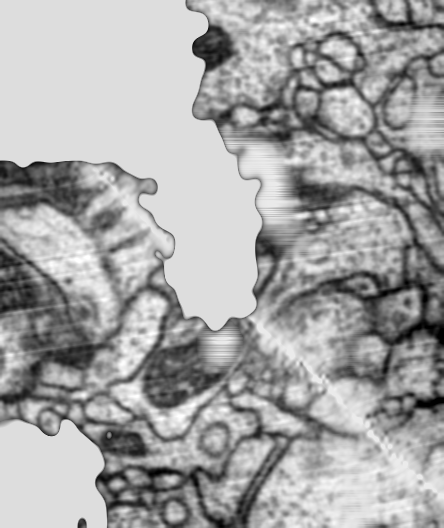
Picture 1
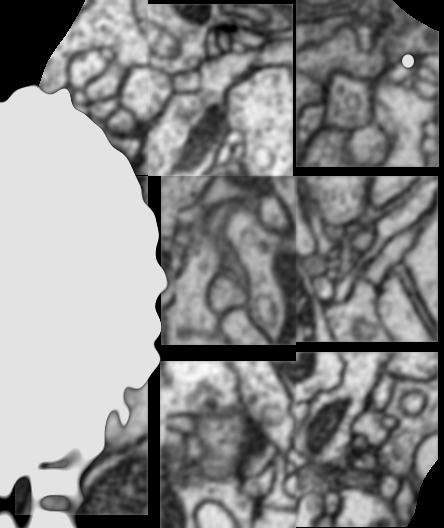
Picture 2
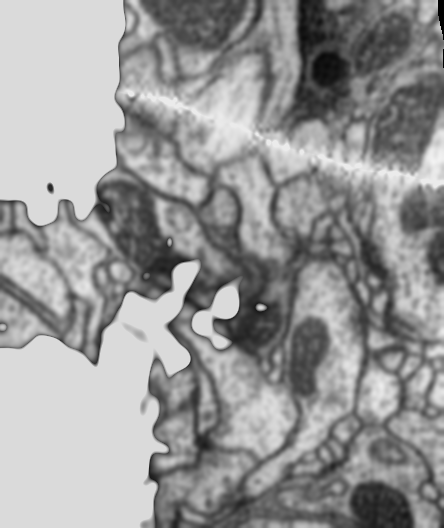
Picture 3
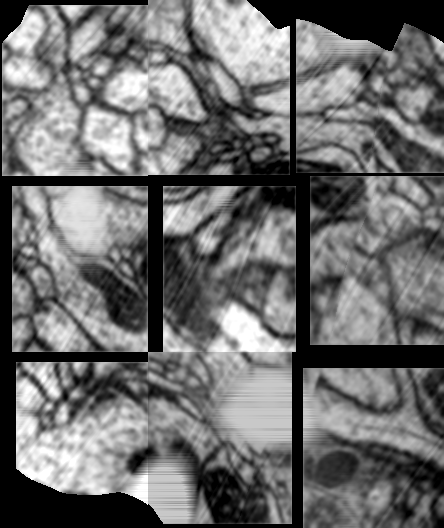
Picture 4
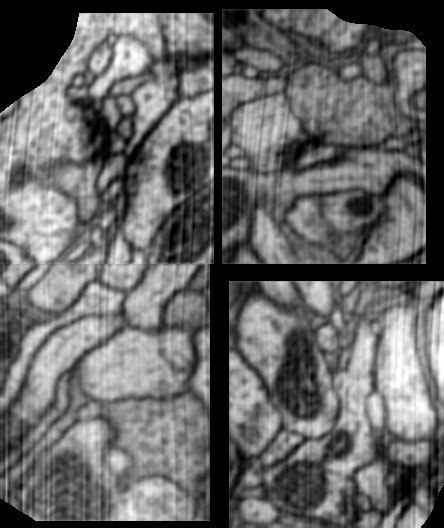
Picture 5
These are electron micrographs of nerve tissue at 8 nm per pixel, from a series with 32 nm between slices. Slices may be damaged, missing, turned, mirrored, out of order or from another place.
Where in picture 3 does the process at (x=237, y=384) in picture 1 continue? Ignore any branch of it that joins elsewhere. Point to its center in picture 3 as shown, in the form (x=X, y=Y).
(x=120, y=271)

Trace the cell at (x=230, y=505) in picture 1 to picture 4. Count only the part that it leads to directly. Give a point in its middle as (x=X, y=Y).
(x=338, y=86)

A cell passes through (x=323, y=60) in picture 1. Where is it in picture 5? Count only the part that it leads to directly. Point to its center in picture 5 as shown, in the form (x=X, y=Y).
(x=131, y=57)

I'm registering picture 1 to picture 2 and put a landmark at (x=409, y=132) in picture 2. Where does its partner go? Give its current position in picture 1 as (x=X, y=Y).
(x=396, y=385)

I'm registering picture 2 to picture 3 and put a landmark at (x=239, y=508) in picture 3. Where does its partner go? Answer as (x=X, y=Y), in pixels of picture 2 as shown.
(x=318, y=19)

